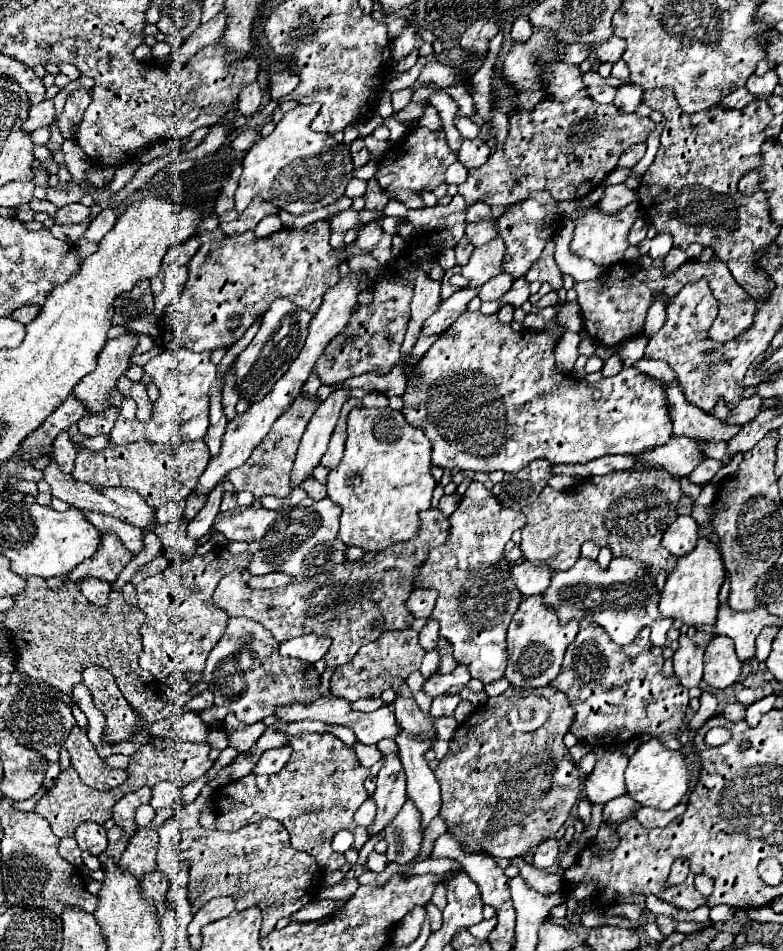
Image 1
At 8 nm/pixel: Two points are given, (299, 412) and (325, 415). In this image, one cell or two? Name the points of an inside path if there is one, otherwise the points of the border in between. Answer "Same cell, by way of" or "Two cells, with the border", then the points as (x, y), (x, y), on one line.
Two cells, with the border (293, 488), (291, 484), (291, 474), (293, 471), (296, 453), (302, 435), (305, 433), (306, 427), (309, 425), (310, 419), (316, 412), (319, 402)

